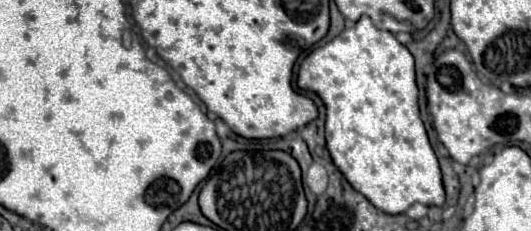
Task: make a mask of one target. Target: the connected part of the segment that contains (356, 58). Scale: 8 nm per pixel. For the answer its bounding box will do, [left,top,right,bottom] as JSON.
[297,16,445,214]

